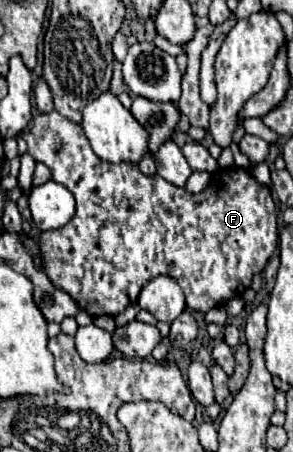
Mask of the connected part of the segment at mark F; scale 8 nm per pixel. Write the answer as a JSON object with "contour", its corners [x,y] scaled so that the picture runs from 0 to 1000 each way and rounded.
{"contour":[[[195,243],[126,252],[78,305],[119,358],[147,358],[174,376],[181,398],[215,407],[263,442],[263,469],[235,496],[140,513],[140,553],[167,619],[222,642],[304,699],[413,695],[468,668],[481,637],[543,606],[570,606],[611,624],[645,686],[706,690],[727,677],[761,677],[795,655],[823,655],[857,633],[863,606],[898,602],[945,549],[945,473],[925,425],[884,412],[829,372],[754,372],[727,381],[706,420],[645,429],[631,416],[563,403],[543,385],[481,385],[461,358],[345,358],[317,341],[283,283]]]}

